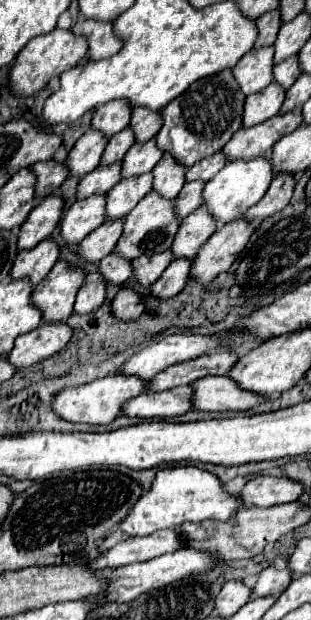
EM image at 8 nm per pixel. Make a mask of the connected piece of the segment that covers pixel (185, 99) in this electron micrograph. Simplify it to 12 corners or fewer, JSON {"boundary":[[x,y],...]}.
{"boundary":[[232,69],[190,85],[162,109],[168,131],[196,123],[184,165],[222,151],[242,127],[244,99]]}

